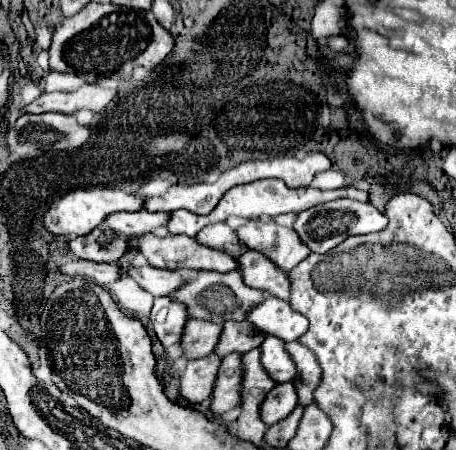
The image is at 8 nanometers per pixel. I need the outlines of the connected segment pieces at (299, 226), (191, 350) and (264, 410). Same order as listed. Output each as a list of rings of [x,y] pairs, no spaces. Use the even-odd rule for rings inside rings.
[[[343,198],[343,200],[333,200],[333,202],[325,202],[325,204],[313,206],[309,210],[303,210],[301,214],[297,214],[293,230],[299,234],[301,242],[311,248],[311,252],[325,254],[331,248],[335,248],[337,244],[341,244],[347,236],[379,232],[385,228],[385,224],[387,224],[385,216],[369,202],[357,202],[357,200]]]
[[[189,320],[185,324],[183,336],[181,336],[183,356],[187,360],[209,356],[213,352],[213,348],[217,346],[217,340],[221,336],[221,328],[223,328],[223,324],[203,322],[203,320]]]
[[[277,384],[261,404],[261,420],[267,426],[273,426],[277,420],[283,420],[297,406],[297,396],[293,384]]]

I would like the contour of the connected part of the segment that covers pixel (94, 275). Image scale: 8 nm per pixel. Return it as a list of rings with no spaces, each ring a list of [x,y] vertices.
[[[71,260],[65,266],[61,266],[59,272],[69,278],[75,278],[75,274],[89,278],[97,282],[99,286],[115,282],[119,278],[119,270],[115,264],[97,264],[97,262],[87,262],[87,260]]]

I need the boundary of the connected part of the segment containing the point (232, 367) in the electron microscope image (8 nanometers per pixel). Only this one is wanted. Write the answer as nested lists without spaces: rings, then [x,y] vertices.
[[[225,356],[221,360],[213,392],[211,392],[211,412],[225,414],[237,406],[237,388],[241,384],[241,356]]]

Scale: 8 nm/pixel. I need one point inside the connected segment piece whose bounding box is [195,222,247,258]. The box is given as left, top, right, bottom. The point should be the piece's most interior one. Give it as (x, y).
(219, 236)

